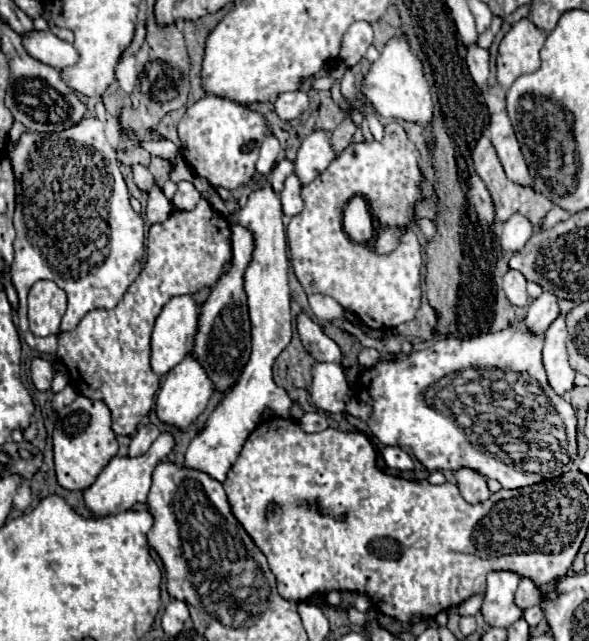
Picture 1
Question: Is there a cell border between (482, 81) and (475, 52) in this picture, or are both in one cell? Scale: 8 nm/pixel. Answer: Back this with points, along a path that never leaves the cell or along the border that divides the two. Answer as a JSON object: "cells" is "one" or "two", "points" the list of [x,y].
{"cells":"one","points":[[482,70]]}

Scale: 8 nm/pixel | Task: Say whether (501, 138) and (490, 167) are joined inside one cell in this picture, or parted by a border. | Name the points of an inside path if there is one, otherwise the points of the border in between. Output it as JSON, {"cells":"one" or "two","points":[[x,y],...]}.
{"cells":"two","points":[[486,133],[491,138],[492,145],[496,148],[496,153],[502,162],[506,177],[516,185],[536,190]]}

